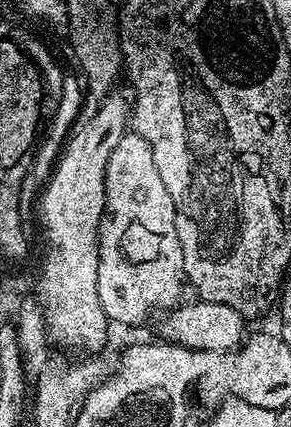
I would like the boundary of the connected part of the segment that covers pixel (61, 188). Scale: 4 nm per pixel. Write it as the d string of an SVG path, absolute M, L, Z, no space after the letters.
M111 93L97 104L98 107L94 111L94 116L69 136L68 142L65 144L64 150L57 158L56 166L53 174L50 176L44 190L40 195L42 201L42 223L46 226L46 260L42 263L42 272L38 275L38 291L36 291L37 306L40 308L41 322L46 325L46 333L49 342L56 348L67 347L70 351L90 351L86 353L98 353L98 350L106 343L109 337L112 324L104 313L104 305L100 305L100 293L96 290L96 277L98 276L98 230L102 224L102 214L106 212L106 190L104 189L104 177L108 167L108 157L112 157L112 149L116 149L116 145L120 145L120 137L124 137L128 133L128 124L130 122L130 109L132 103L129 98L126 99L117 93Z

